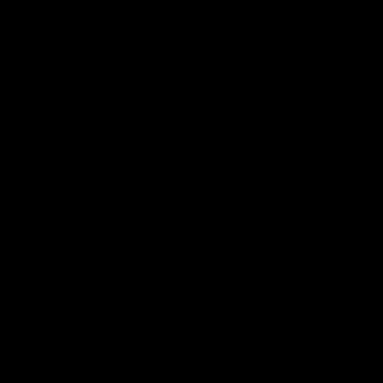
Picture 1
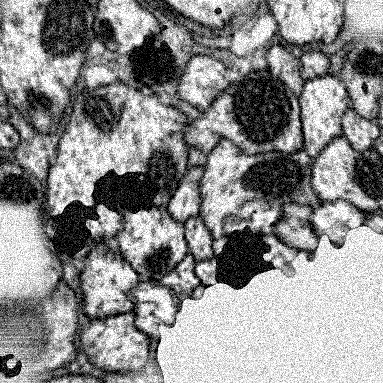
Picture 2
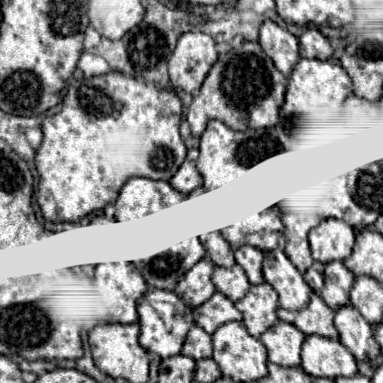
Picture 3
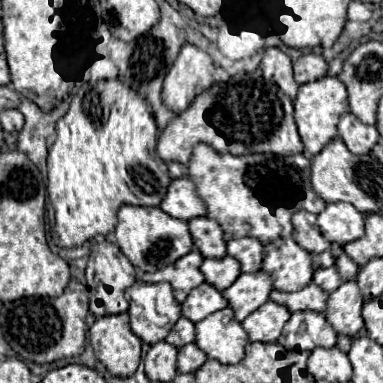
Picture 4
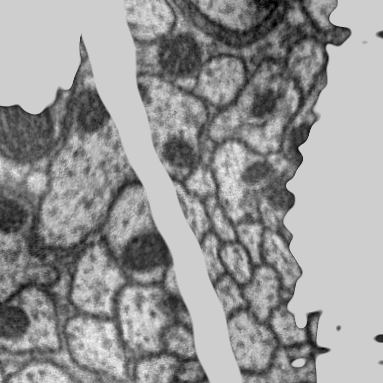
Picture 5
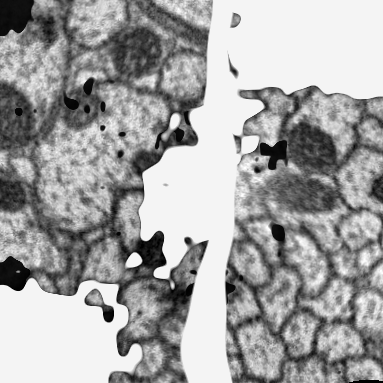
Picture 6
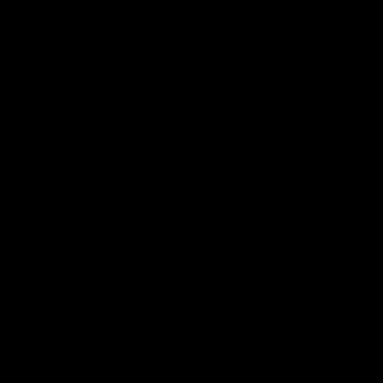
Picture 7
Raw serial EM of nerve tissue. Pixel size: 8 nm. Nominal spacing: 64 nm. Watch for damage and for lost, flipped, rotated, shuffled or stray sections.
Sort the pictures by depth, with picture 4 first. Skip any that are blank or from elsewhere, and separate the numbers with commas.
4, 2, 3, 5, 6

